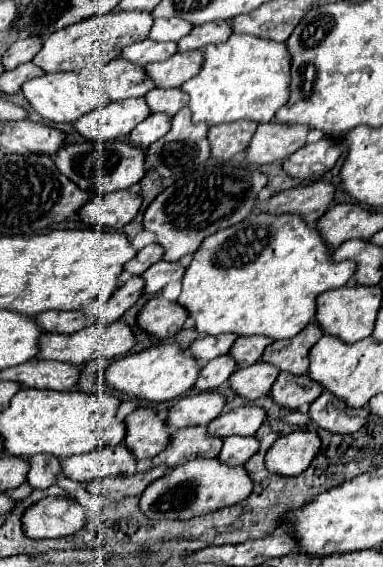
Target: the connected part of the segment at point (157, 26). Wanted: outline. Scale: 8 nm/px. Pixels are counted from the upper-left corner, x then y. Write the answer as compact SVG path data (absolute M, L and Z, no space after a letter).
M173 16L173 18L157 18L153 22L149 38L157 40L157 42L167 42L167 40L177 42L183 36L187 36L191 30L193 30L193 24L189 24L187 20L181 20L177 16Z

